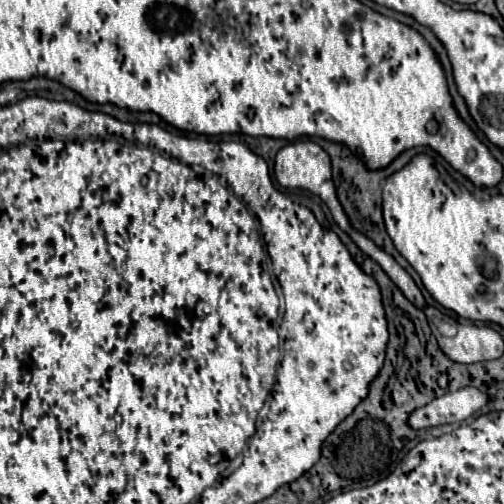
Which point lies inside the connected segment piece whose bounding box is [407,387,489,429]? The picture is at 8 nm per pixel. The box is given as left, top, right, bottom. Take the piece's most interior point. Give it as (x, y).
(457, 406)

